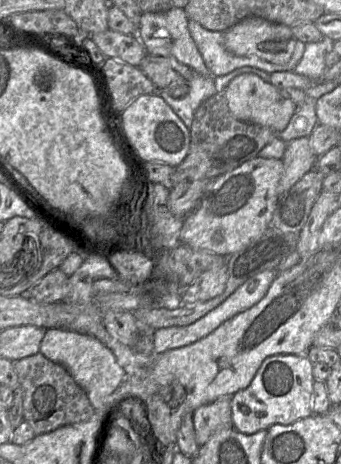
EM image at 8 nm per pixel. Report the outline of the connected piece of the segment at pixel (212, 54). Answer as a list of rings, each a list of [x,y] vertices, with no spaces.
[[[189,20],[188,29],[206,66],[214,77],[226,75],[245,66],[263,70],[268,74],[294,71],[306,46],[297,40],[290,60],[286,64],[273,64],[256,56],[237,56],[230,53],[224,46],[224,32],[208,30],[194,20]]]

